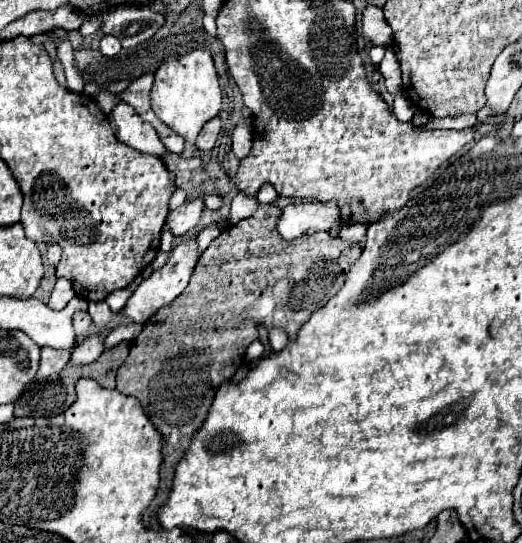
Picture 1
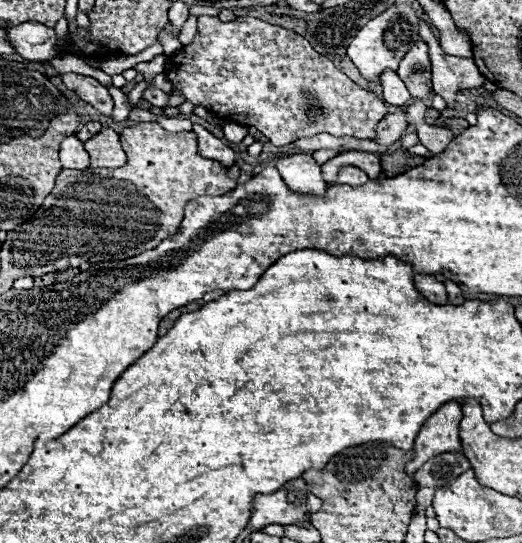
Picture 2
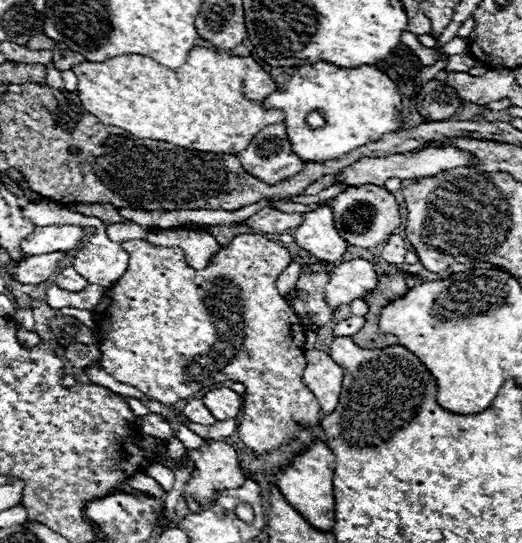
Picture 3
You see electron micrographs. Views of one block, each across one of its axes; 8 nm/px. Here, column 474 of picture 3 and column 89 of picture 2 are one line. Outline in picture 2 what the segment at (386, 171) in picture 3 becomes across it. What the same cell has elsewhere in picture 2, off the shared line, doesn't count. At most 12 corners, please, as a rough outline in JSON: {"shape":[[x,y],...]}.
{"shape":[[76,136],[60,144],[60,162],[68,170],[86,170],[90,158]]}

